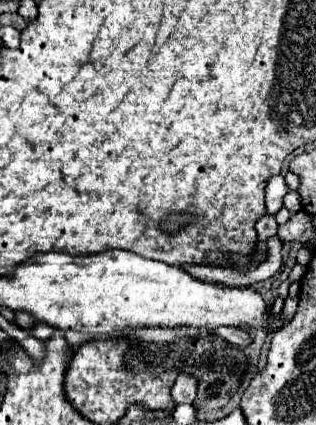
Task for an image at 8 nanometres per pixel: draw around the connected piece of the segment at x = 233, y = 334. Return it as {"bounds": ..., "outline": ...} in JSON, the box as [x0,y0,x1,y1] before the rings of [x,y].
{"bounds":[216,327,252,347],"outline":[[[220,327],[216,331],[216,335],[224,337],[228,343],[232,345],[240,345],[240,347],[246,347],[252,343],[252,337],[244,331],[244,329],[238,329],[238,327]]]}

